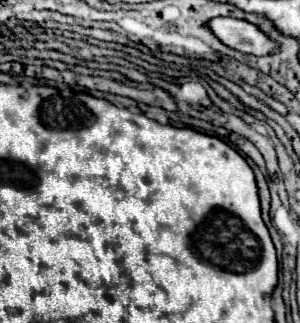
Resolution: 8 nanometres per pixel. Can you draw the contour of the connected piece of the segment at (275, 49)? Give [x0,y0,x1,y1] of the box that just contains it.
[207,17,279,55]

